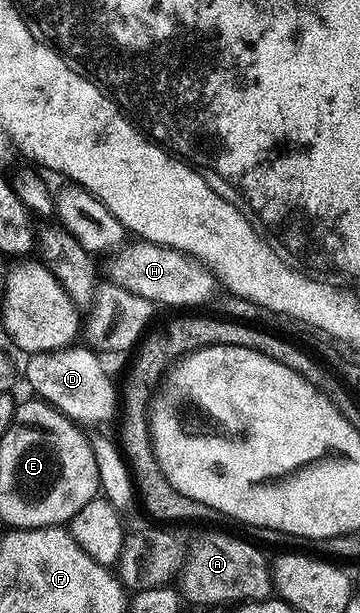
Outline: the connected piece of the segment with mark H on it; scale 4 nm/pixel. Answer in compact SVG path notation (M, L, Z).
M147 241L125 242L115 253L109 254L107 282L116 287L146 297L153 305L160 303L164 307L176 309L196 309L212 295L218 284L212 273L192 256L176 251L172 247L163 247Z

